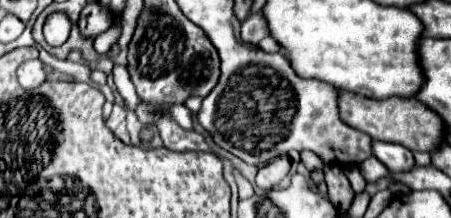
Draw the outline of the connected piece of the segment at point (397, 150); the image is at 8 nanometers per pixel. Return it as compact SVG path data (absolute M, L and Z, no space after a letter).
M373 141L373 155L389 169L389 173L403 173L417 167L413 153L403 145Z

